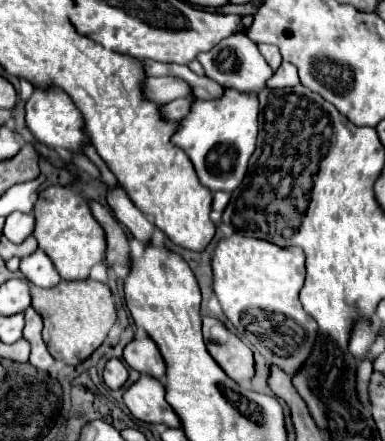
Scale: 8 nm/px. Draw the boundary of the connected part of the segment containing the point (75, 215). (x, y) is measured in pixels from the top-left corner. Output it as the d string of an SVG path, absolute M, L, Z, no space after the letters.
M47 187L39 193L35 203L35 233L39 249L53 261L57 273L65 281L79 281L89 277L89 269L103 259L105 233L89 211L87 199L67 187Z

